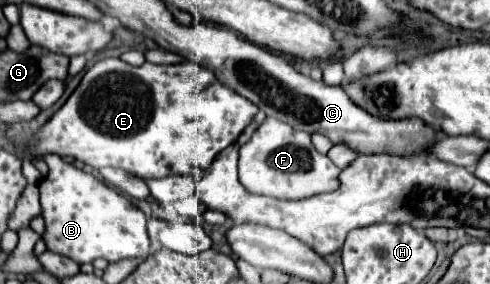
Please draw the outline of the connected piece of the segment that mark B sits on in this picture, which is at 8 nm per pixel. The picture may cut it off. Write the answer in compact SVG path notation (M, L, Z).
M47 154L45 162L49 166L49 174L39 182L41 190L41 206L43 206L43 218L47 224L47 232L43 240L47 242L47 250L59 252L77 264L93 262L95 258L105 258L109 262L121 262L121 260L147 260L151 256L151 238L147 232L147 216L133 206L125 196L117 194L113 188L105 186L91 174L77 170L75 166L63 162L57 154Z

